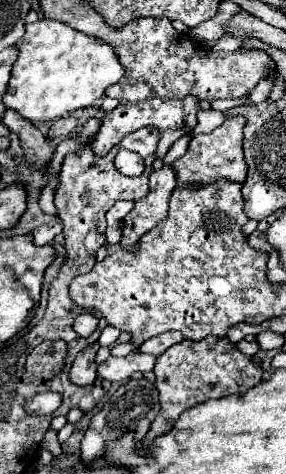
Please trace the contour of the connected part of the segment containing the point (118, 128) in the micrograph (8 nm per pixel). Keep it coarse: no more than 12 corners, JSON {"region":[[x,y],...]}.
{"region":[[198,99],[120,103],[90,139],[104,157],[124,135],[160,131],[156,159],[196,127]]}

